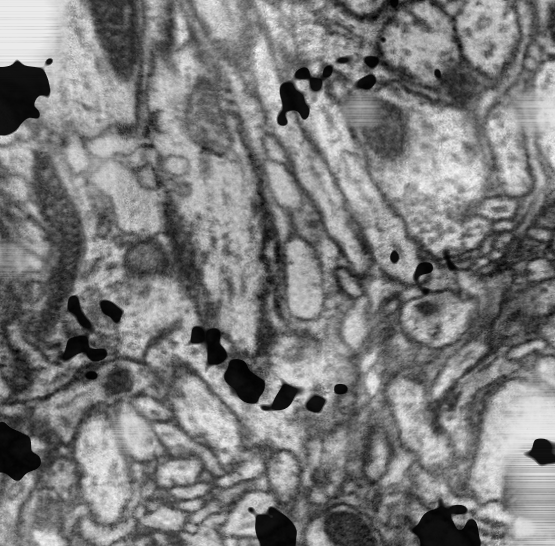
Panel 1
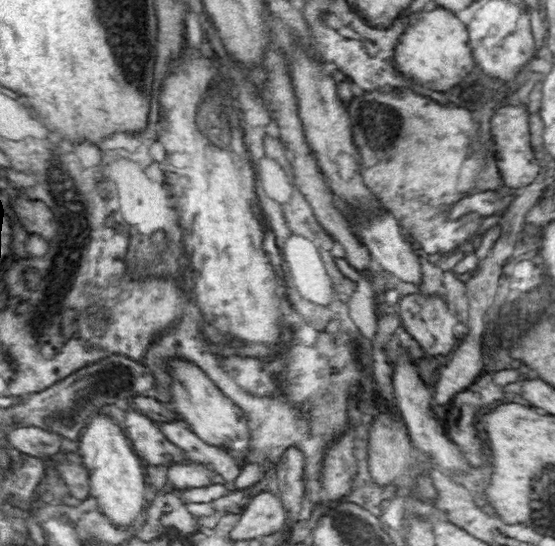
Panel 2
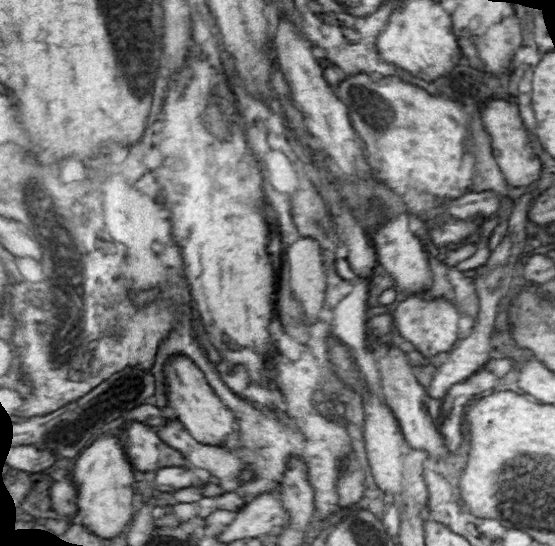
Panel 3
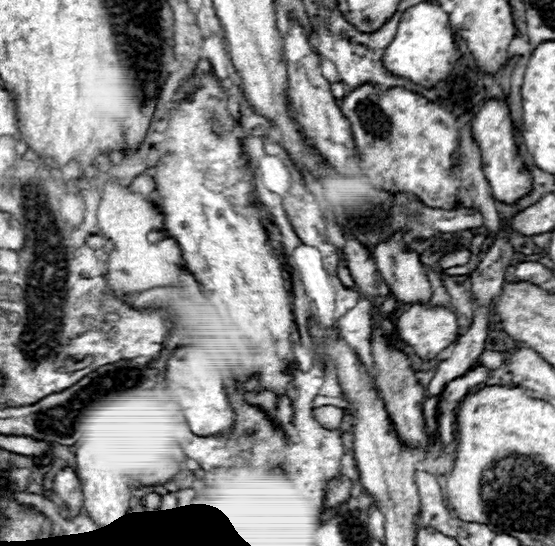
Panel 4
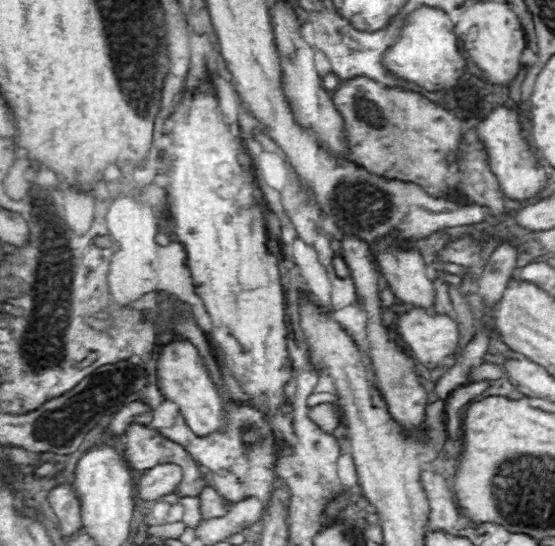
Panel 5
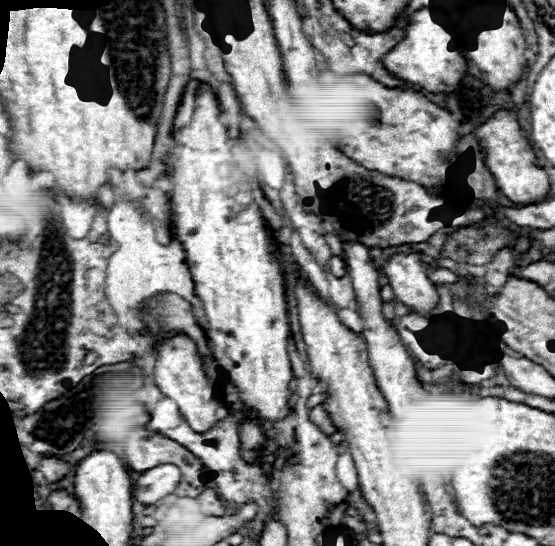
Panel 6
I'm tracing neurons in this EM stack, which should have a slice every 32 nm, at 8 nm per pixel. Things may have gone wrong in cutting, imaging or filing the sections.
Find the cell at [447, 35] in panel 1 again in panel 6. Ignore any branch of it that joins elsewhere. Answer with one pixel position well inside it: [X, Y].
[430, 55]

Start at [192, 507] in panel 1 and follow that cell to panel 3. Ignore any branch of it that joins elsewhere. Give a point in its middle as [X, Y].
[184, 511]

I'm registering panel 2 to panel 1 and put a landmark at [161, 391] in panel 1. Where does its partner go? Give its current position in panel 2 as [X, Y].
[167, 393]

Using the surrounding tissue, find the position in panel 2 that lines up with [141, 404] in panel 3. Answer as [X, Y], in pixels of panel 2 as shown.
[136, 396]

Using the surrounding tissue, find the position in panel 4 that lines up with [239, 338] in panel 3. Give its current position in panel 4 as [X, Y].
[261, 341]

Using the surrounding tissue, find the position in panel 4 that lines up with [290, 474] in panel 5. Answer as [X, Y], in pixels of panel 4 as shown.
[289, 472]

